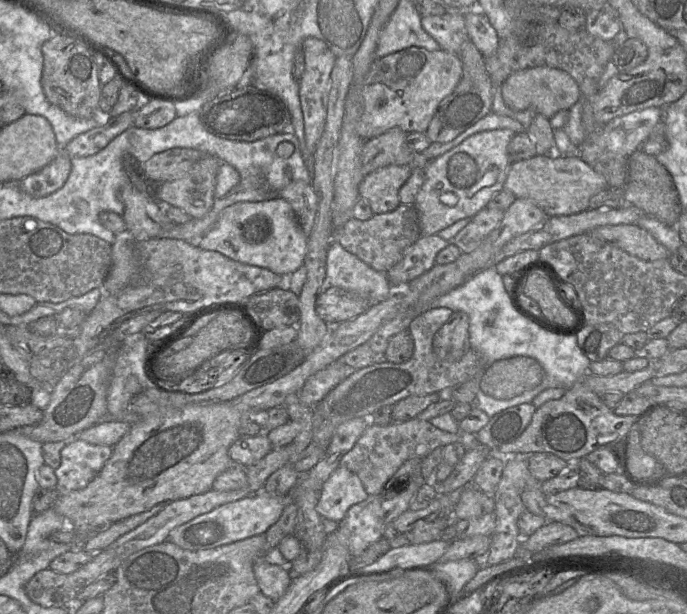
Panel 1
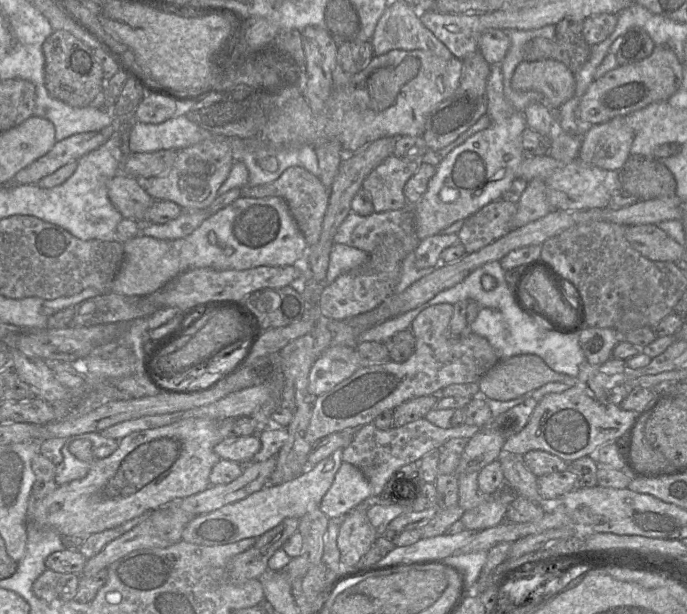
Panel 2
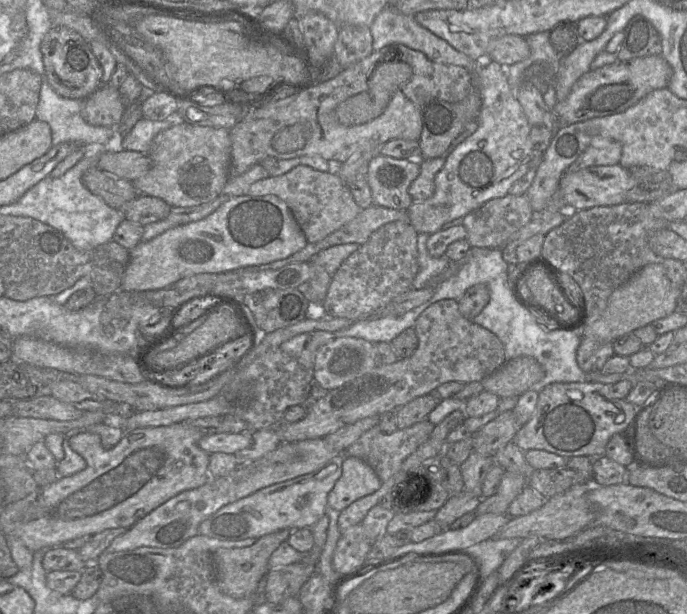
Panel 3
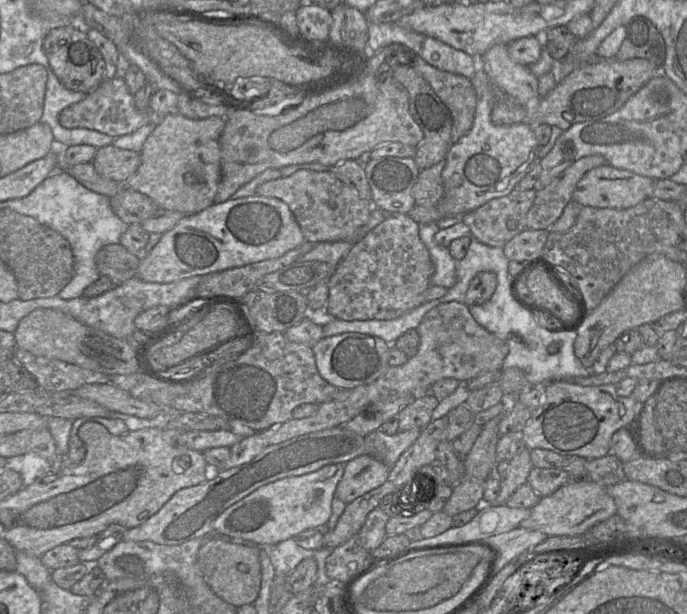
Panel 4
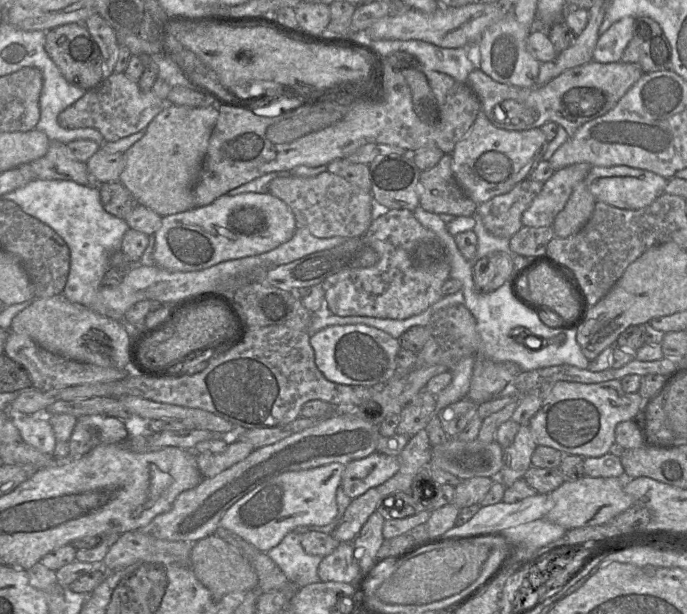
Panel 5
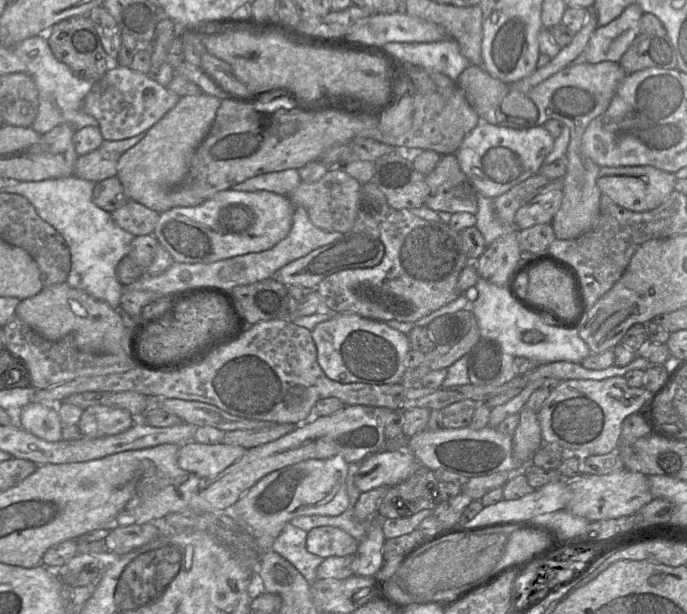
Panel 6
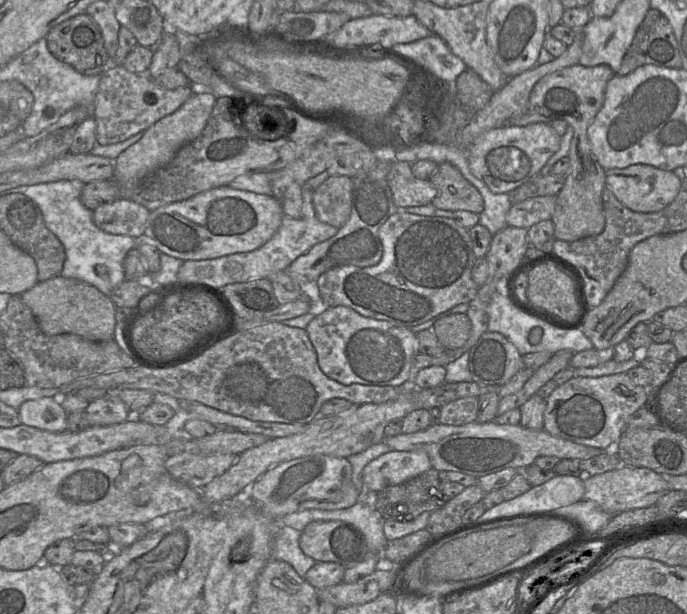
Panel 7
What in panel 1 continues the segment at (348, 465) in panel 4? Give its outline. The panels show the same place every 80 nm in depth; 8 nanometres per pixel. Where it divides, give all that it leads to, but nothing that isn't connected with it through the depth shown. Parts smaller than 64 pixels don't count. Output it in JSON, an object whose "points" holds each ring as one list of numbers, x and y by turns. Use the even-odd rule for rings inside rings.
{"points":[[339,466,321,486,316,510,322,518,339,523,351,506,368,496,359,477]]}

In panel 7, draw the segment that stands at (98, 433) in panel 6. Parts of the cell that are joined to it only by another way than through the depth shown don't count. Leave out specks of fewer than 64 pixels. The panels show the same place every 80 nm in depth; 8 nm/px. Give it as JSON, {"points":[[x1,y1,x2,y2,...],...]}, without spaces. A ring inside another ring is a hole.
{"points":[[98,398,86,408,90,426,119,424,128,420,129,408,118,398]]}

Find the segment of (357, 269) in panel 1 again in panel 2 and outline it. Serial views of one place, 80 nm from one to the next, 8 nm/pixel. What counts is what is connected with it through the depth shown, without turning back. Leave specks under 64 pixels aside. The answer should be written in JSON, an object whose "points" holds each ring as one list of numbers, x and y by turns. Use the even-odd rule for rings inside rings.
{"points":[[333,243,325,284,332,283,341,274,357,269,366,262,368,254,346,244]]}

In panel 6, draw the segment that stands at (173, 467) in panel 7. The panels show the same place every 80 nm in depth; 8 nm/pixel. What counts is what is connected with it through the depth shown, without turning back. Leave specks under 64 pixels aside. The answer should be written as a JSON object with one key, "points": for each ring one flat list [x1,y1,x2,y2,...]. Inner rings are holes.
{"points":[[188,441,179,446,178,465,202,479,215,477,246,452,242,446,221,443,209,445]]}

